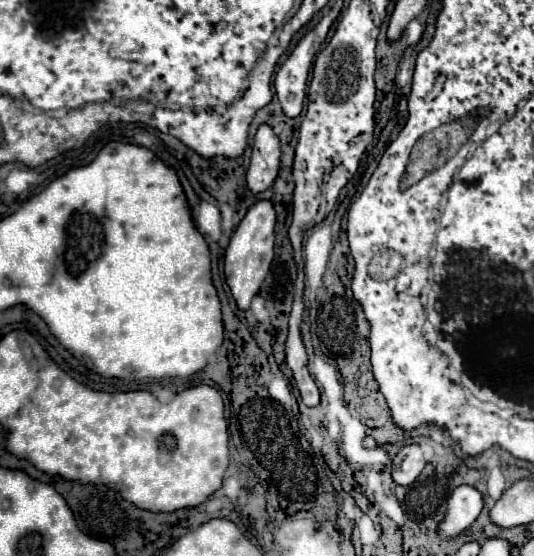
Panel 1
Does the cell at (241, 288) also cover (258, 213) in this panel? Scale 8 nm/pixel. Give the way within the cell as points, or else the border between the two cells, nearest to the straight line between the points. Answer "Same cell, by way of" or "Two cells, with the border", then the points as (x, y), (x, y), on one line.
Same cell, by way of (240, 288), (241, 260)

